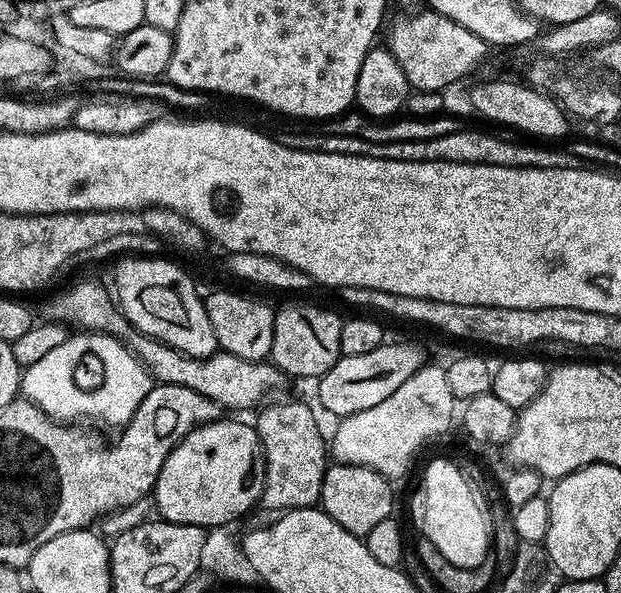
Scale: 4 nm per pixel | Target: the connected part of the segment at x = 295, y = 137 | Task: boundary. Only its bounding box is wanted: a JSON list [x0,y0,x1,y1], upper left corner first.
[279,127,590,169]

